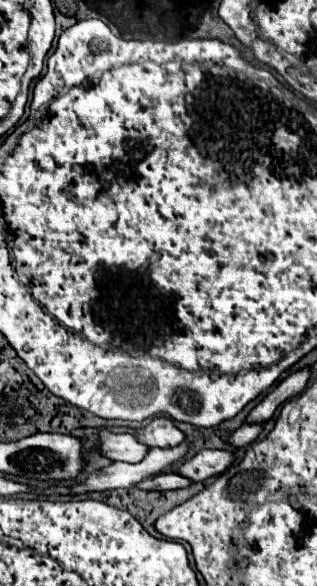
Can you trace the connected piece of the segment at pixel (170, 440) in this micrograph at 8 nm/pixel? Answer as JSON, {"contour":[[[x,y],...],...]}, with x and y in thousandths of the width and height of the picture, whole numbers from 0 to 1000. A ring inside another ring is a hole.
{"contour":[[[524,710],[486,713],[461,730],[442,730],[429,741],[473,765],[486,765],[486,761],[511,761],[511,765],[517,761],[555,761],[587,747],[580,737],[555,727],[555,720],[543,713],[524,713]]]}

